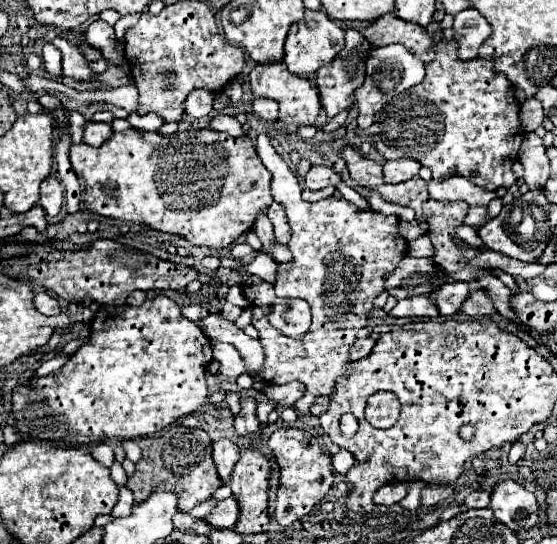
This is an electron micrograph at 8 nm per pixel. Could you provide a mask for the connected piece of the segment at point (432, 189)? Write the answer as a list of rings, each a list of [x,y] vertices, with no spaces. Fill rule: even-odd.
[[[451,177],[445,181],[431,179],[431,181],[427,181],[427,189],[433,199],[439,199],[439,201],[461,199],[461,201],[467,201],[469,205],[489,205],[489,201],[493,197],[497,197],[495,191],[481,189],[463,177]]]

